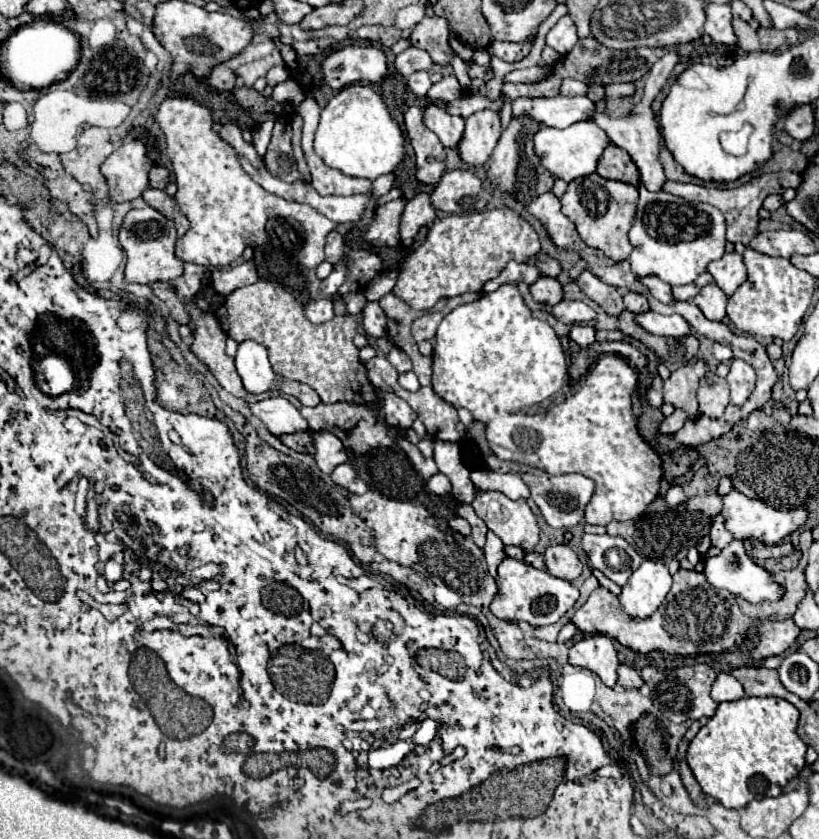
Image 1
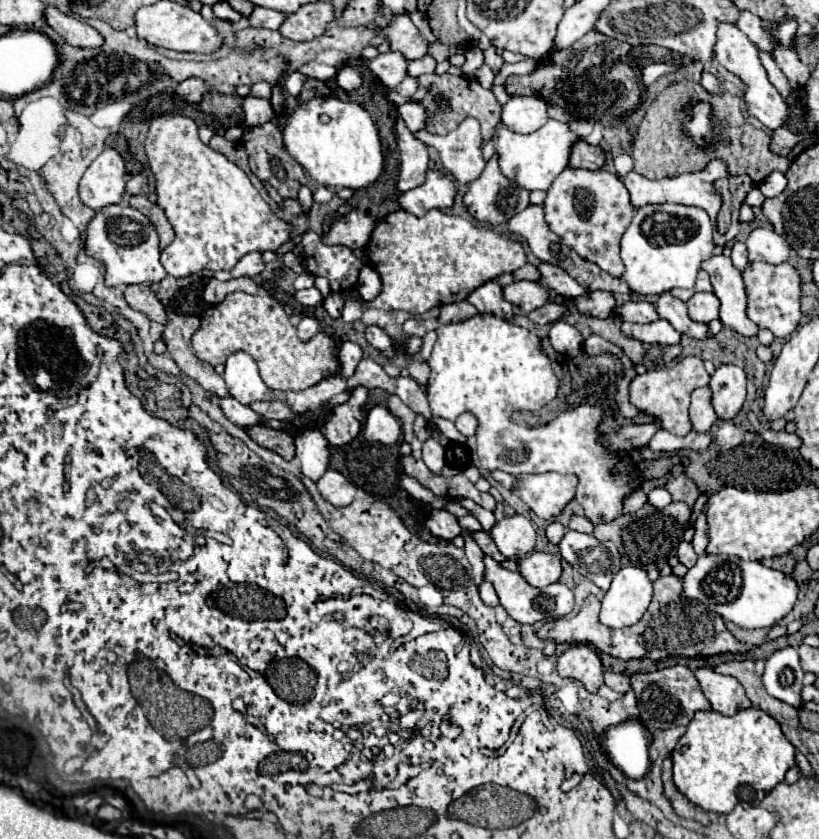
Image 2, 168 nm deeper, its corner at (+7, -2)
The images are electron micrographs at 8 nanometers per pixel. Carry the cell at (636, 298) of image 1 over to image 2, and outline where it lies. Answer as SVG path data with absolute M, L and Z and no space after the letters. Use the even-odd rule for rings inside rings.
M628 300L618 308L618 316L626 322L654 322L658 320L654 304L646 300Z

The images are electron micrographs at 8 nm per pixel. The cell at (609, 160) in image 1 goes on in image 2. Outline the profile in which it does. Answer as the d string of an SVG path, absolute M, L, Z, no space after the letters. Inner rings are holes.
M578 142L574 146L574 154L570 158L570 168L584 168L584 170L600 170L606 164L606 154L600 146L590 146L586 142Z

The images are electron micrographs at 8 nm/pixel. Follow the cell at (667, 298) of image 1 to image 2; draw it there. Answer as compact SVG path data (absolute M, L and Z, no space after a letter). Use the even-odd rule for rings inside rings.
M670 292L660 294L658 302L654 306L658 310L658 316L666 318L680 334L686 334L690 338L706 338L708 336L708 326L690 320L686 302L674 298Z

